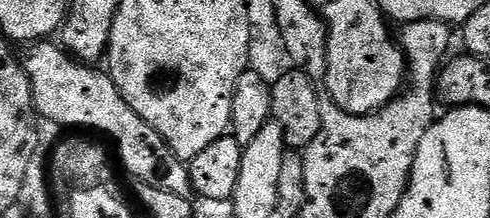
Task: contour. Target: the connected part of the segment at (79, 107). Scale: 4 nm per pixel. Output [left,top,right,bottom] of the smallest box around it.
[23,39,194,197]

